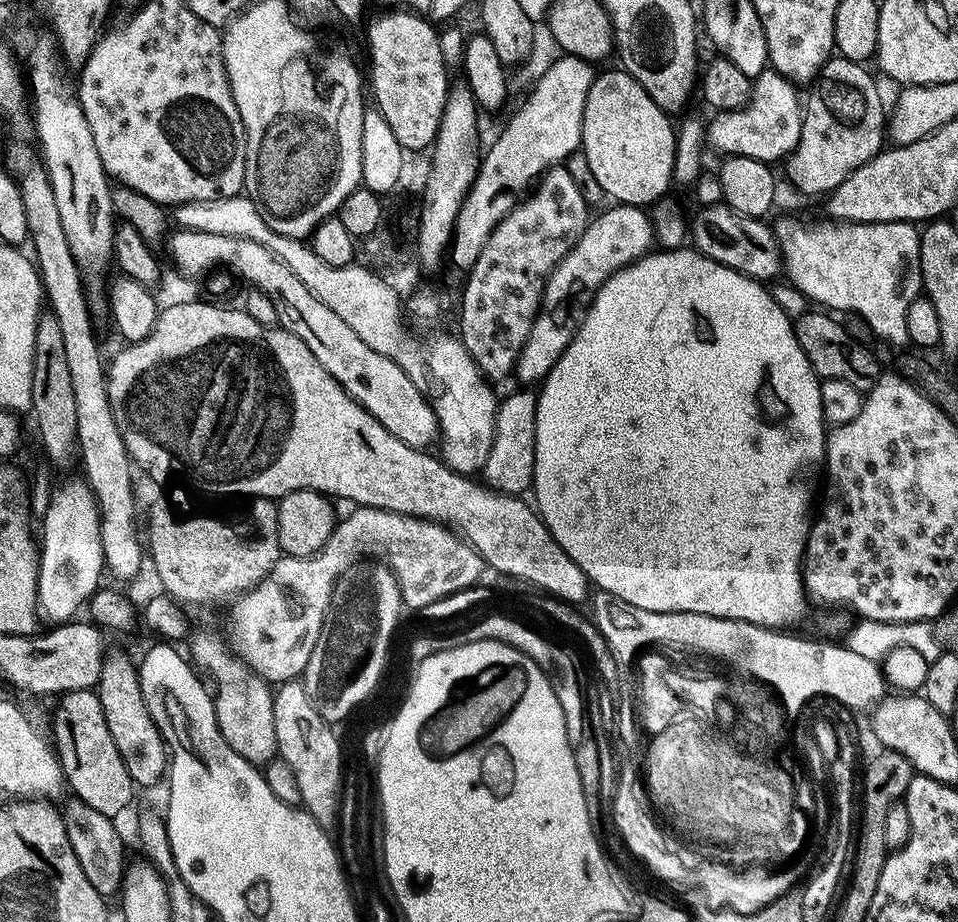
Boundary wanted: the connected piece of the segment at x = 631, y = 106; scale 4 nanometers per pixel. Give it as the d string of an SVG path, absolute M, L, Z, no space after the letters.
M604 72L593 79L586 94L580 143L590 174L613 201L651 206L665 195L672 181L677 129L664 112L642 90L629 72Z

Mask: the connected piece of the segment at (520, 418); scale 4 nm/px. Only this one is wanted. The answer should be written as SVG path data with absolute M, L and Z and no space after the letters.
M532 390L512 392L499 401L494 442L480 471L483 483L496 492L521 495L533 485L536 474L536 397Z

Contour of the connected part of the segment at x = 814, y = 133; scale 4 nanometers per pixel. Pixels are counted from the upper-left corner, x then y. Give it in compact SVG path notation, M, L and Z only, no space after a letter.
M830 58L820 68L815 80L811 81L812 88L806 92L806 99L802 104L804 117L802 130L796 143L796 149L787 157L788 180L804 196L820 196L832 192L858 166L870 162L886 144L886 104L880 101L880 92L876 89L876 80L867 72L863 63L843 58Z

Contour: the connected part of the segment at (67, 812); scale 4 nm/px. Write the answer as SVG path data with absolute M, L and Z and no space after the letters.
M76 796L67 797L64 806L64 821L62 827L69 838L71 848L86 873L86 878L94 886L100 896L111 898L121 891L123 877L126 873L126 859L124 860L124 840L116 828L116 822L104 814L87 806Z

